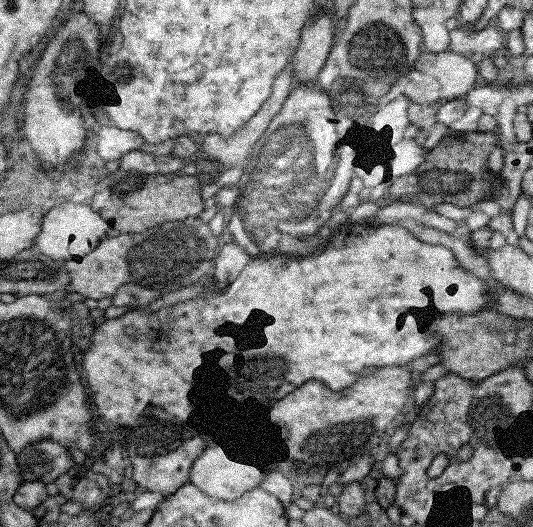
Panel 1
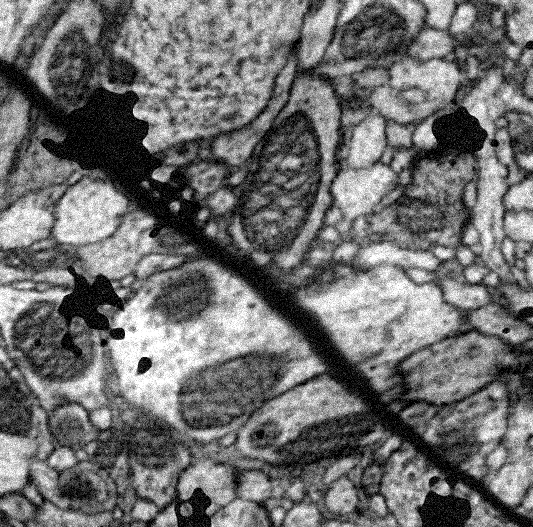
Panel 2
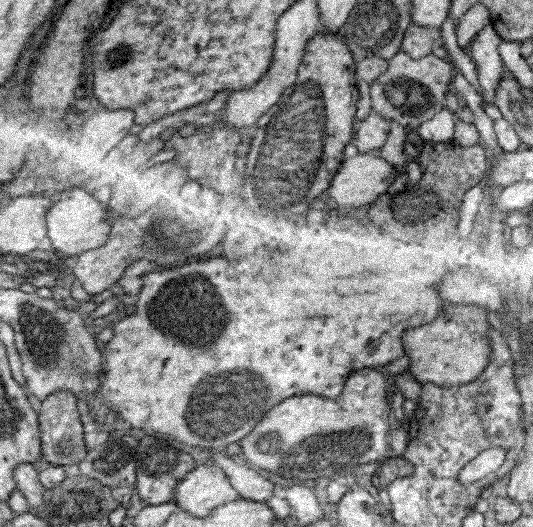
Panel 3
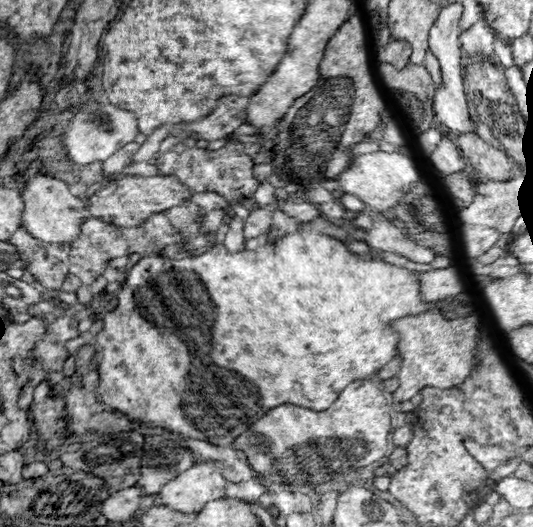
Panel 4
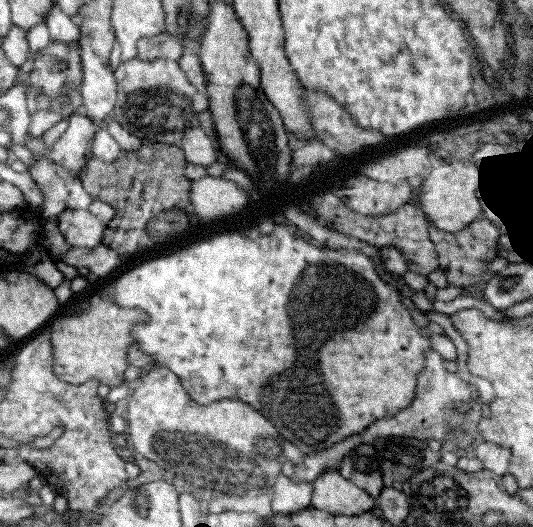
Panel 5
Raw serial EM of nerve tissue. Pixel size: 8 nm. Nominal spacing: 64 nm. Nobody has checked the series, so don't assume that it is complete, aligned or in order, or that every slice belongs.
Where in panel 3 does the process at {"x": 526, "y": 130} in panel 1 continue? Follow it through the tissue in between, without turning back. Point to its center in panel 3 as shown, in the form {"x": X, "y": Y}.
{"x": 508, "y": 138}

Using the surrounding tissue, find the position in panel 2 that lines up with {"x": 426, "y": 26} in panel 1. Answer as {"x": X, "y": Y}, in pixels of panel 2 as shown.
{"x": 432, "y": 5}

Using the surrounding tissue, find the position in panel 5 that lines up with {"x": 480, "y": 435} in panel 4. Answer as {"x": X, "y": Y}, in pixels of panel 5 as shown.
{"x": 43, "y": 425}

